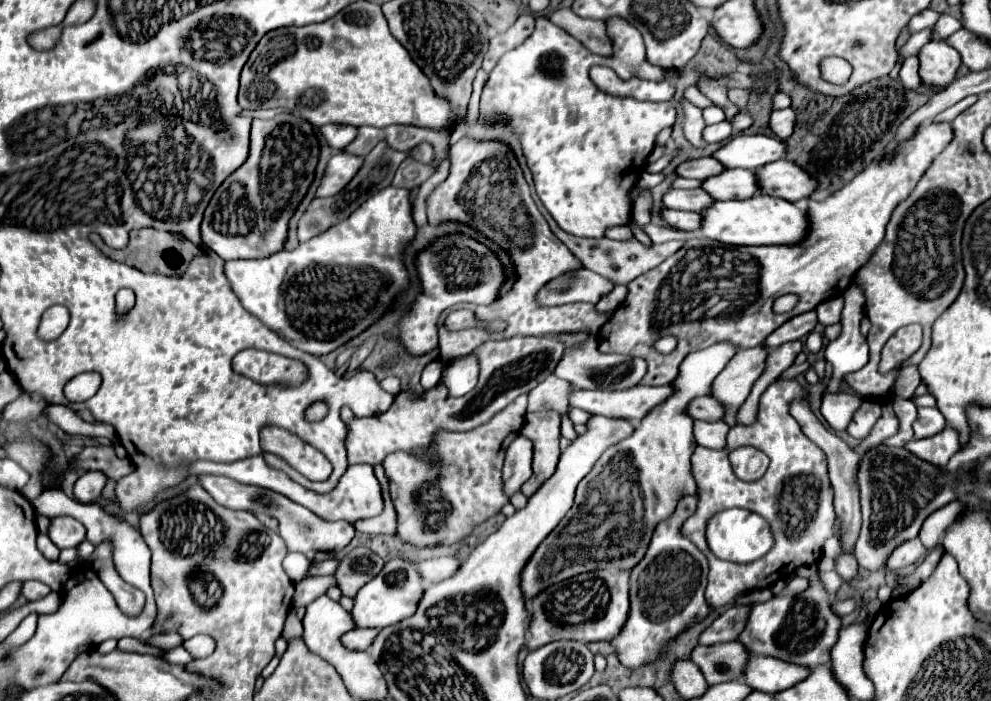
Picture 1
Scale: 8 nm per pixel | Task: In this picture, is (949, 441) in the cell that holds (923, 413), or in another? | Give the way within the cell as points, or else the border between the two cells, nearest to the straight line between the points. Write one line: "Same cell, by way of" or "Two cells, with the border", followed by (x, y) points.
Two cells, with the border (914, 439), (923, 440), (923, 438), (930, 438), (931, 436), (935, 436), (935, 434), (942, 432), (943, 428), (945, 428), (946, 425)

